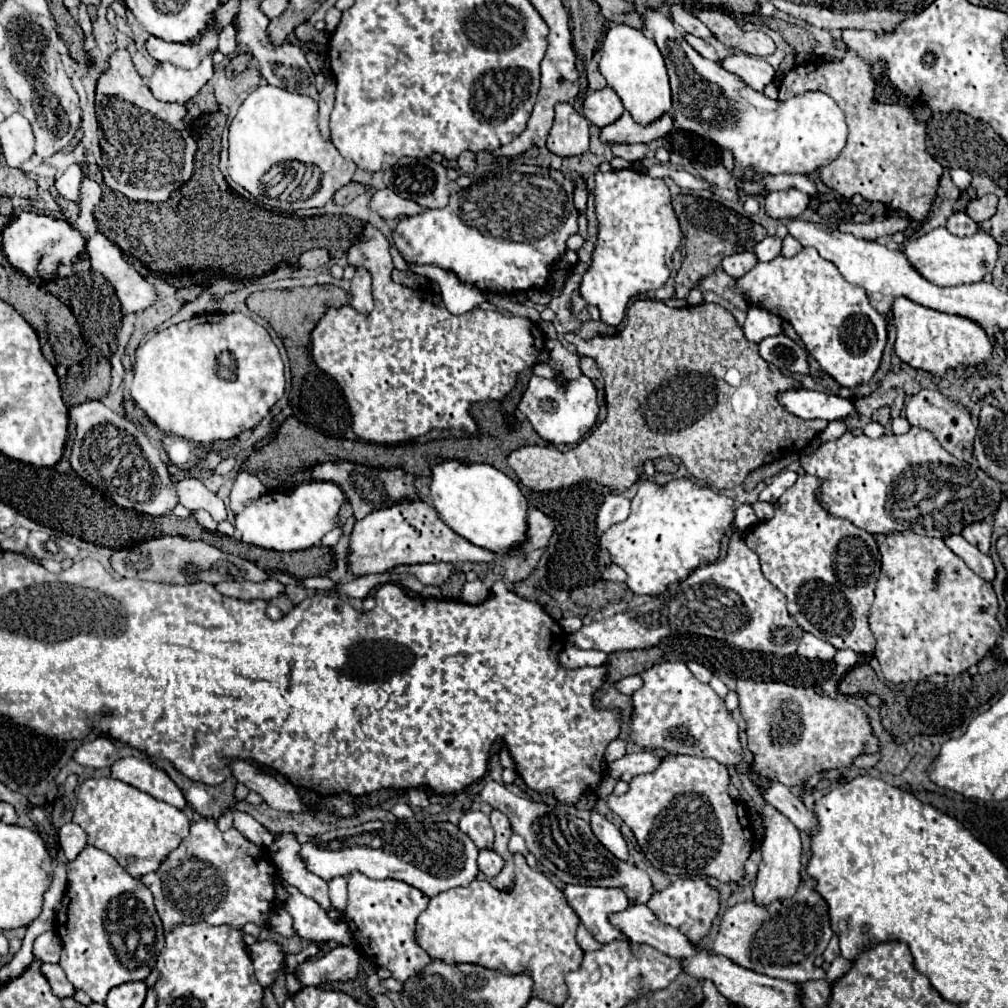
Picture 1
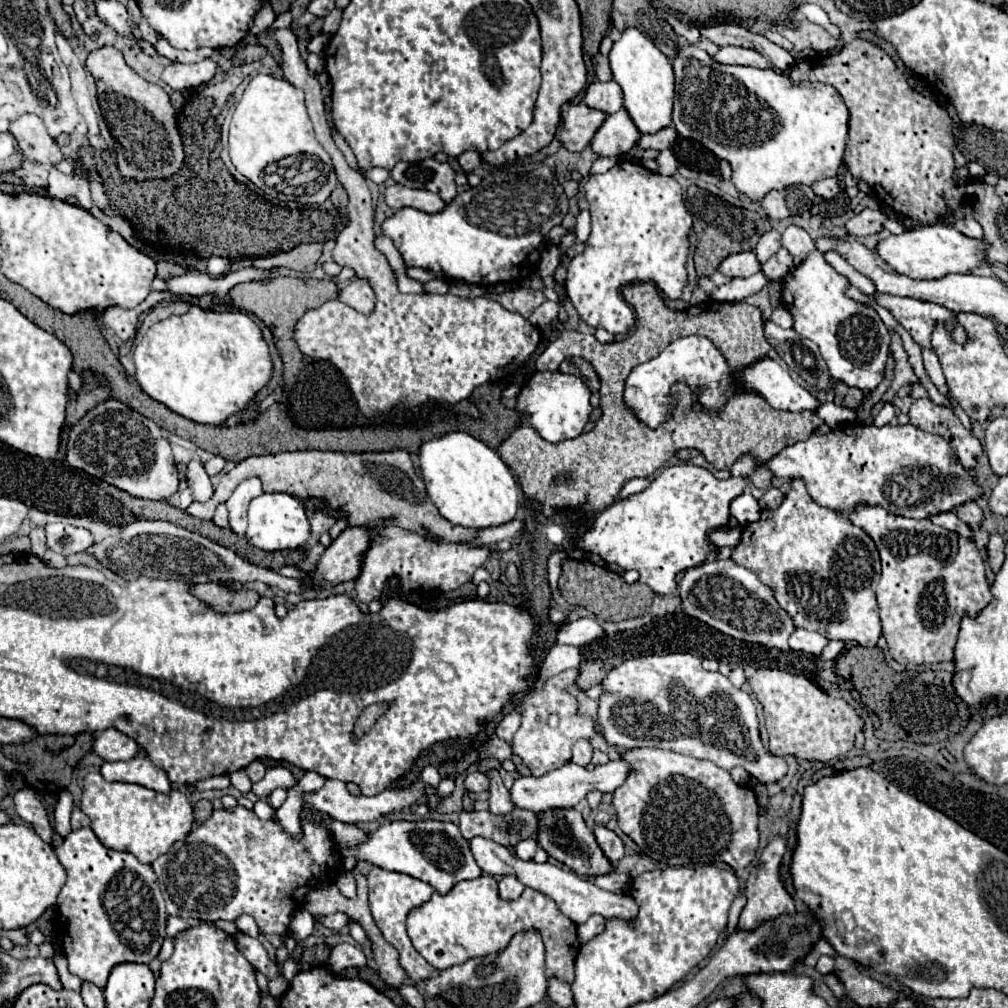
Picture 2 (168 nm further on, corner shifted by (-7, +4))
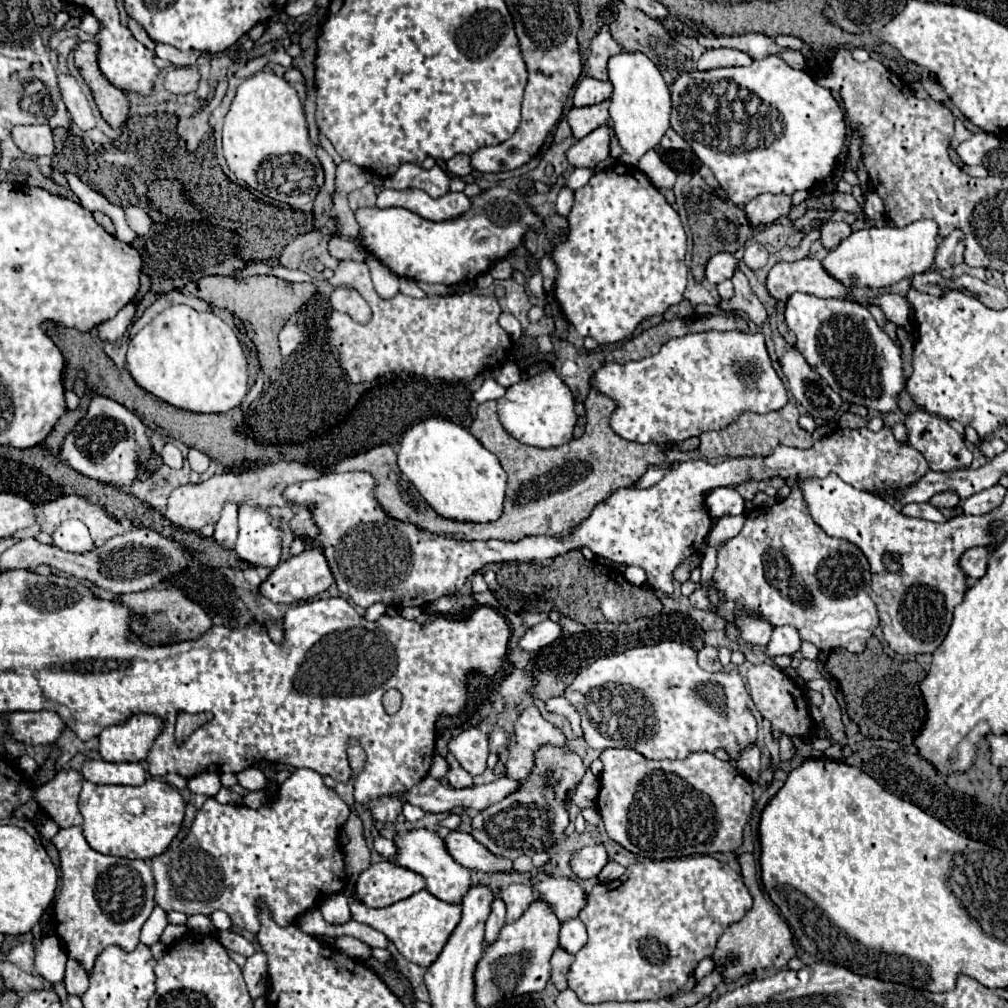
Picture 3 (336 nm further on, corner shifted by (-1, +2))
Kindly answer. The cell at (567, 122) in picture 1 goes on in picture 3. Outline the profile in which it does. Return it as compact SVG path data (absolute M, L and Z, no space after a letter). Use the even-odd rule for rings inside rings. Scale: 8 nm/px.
M610 99L598 103L598 105L590 105L590 107L574 107L566 119L572 127L572 135L576 139L586 137L590 131L598 129L600 125L608 123L608 107L610 107Z

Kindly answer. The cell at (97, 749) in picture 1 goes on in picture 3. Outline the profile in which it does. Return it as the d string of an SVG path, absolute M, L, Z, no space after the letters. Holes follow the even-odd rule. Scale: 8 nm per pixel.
M132 713L122 725L110 725L100 733L104 761L144 761L164 723L154 713Z

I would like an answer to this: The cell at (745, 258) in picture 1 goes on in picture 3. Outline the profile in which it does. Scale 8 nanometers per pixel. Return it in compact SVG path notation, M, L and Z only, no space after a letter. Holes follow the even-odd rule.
M716 253L710 257L706 265L706 279L714 285L726 281L732 277L734 267L738 267L738 261L734 259L732 253Z

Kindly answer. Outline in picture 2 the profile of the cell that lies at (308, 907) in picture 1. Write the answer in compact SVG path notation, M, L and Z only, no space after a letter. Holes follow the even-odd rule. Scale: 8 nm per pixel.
M334 913L334 915L324 915L324 917L316 917L318 923L322 923L324 927L332 929L332 931L340 931L342 927L348 925L348 915L344 913Z

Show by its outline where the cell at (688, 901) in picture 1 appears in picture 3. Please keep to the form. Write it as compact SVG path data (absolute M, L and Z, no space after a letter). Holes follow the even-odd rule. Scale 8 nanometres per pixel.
M710 855L628 865L618 883L596 883L588 893L586 905L578 913L578 919L588 929L588 943L574 955L574 963L568 971L568 987L584 1003L670 999L686 985L696 965L712 955L724 929L730 923L738 923L750 907L752 895L748 893L742 875L728 863Z

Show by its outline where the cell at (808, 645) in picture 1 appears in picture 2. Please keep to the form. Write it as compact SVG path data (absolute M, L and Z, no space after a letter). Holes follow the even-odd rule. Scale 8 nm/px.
M796 629L790 637L790 647L794 651L812 653L812 655L820 655L828 643L830 643L828 637L824 637L822 633L816 633L816 631L808 631L808 629Z

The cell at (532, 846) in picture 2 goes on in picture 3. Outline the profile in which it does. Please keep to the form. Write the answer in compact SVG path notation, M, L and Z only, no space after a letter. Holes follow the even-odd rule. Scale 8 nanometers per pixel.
M522 855L522 857L518 857L518 859L514 859L514 861L512 861L512 871L514 871L514 873L518 873L518 875L530 873L532 869L534 869L534 865L532 865L530 857L526 857L526 855Z

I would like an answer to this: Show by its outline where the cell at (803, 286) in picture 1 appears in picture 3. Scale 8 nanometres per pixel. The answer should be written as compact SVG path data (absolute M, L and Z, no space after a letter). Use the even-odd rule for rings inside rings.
M794 293L786 301L784 315L790 331L796 335L794 347L842 401L874 409L882 415L898 409L898 399L906 383L902 375L902 351L896 341L878 327L864 305Z

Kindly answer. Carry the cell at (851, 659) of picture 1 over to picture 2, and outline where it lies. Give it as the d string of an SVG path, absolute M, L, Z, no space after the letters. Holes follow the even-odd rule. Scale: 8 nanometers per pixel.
M832 641L826 649L824 649L824 653L822 653L822 659L826 659L826 661L832 661L832 659L836 659L842 651L846 649L846 643L844 641Z

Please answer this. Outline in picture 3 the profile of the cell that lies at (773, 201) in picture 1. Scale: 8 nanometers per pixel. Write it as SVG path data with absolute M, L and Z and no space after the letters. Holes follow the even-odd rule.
M764 193L764 195L754 197L744 207L744 213L748 217L748 223L752 227L756 227L756 225L774 223L776 219L788 215L790 207L792 207L792 203L790 203L788 195L770 195L770 193Z

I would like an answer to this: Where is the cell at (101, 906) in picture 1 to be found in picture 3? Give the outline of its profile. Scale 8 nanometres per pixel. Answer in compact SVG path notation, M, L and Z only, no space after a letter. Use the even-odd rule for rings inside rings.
M80 827L60 829L52 843L60 853L60 893L54 903L56 933L60 935L68 957L78 959L86 971L102 947L118 943L132 951L140 943L140 929L154 909L154 877L146 861L102 855L94 851Z

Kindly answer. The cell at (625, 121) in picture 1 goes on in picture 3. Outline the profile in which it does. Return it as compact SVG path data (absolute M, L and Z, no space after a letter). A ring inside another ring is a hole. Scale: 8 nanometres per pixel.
M602 125L592 133L588 133L584 139L576 141L566 151L566 159L572 167L594 169L600 161L608 157L608 145L610 145L610 133L608 133L608 127Z

